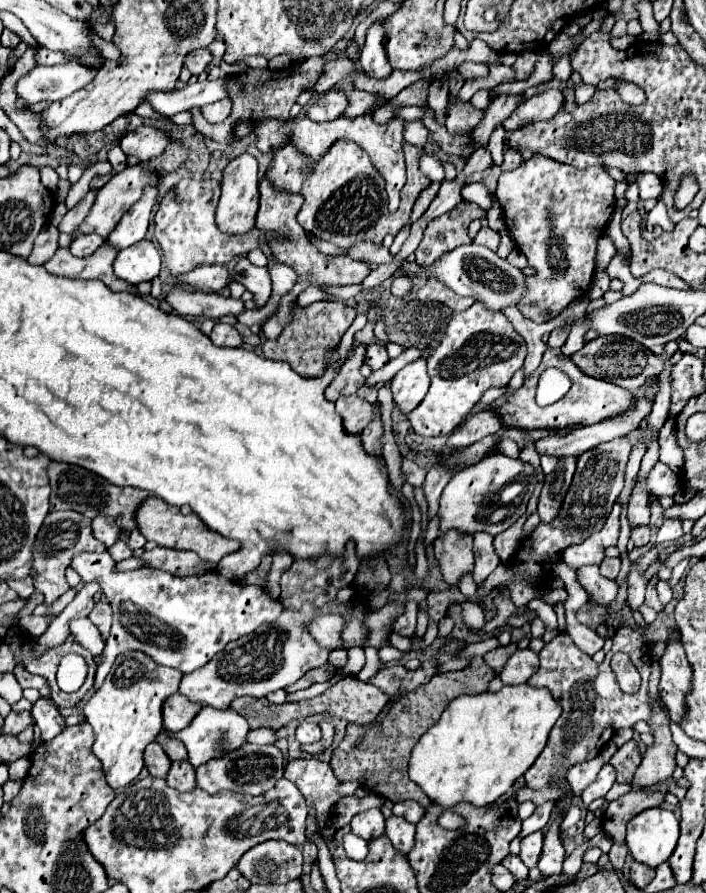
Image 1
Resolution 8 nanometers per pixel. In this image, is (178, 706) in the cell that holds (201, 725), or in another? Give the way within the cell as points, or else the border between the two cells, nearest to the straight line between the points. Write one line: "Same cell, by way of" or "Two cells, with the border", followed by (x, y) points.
Two cells, with the border (167, 731), (179, 732), (186, 728), (186, 726), (189, 726), (203, 706)

